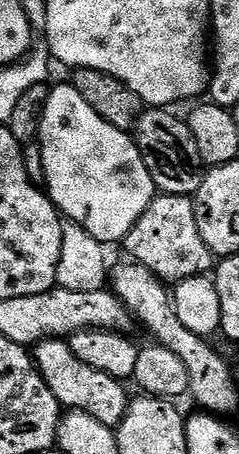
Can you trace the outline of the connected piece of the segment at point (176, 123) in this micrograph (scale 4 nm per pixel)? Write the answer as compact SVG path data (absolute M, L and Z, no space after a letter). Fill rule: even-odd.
M167 109L144 110L143 116L135 122L133 138L156 188L162 194L194 196L203 184L205 164L201 153L197 153L197 141L193 141L193 133L186 122L171 113Z

